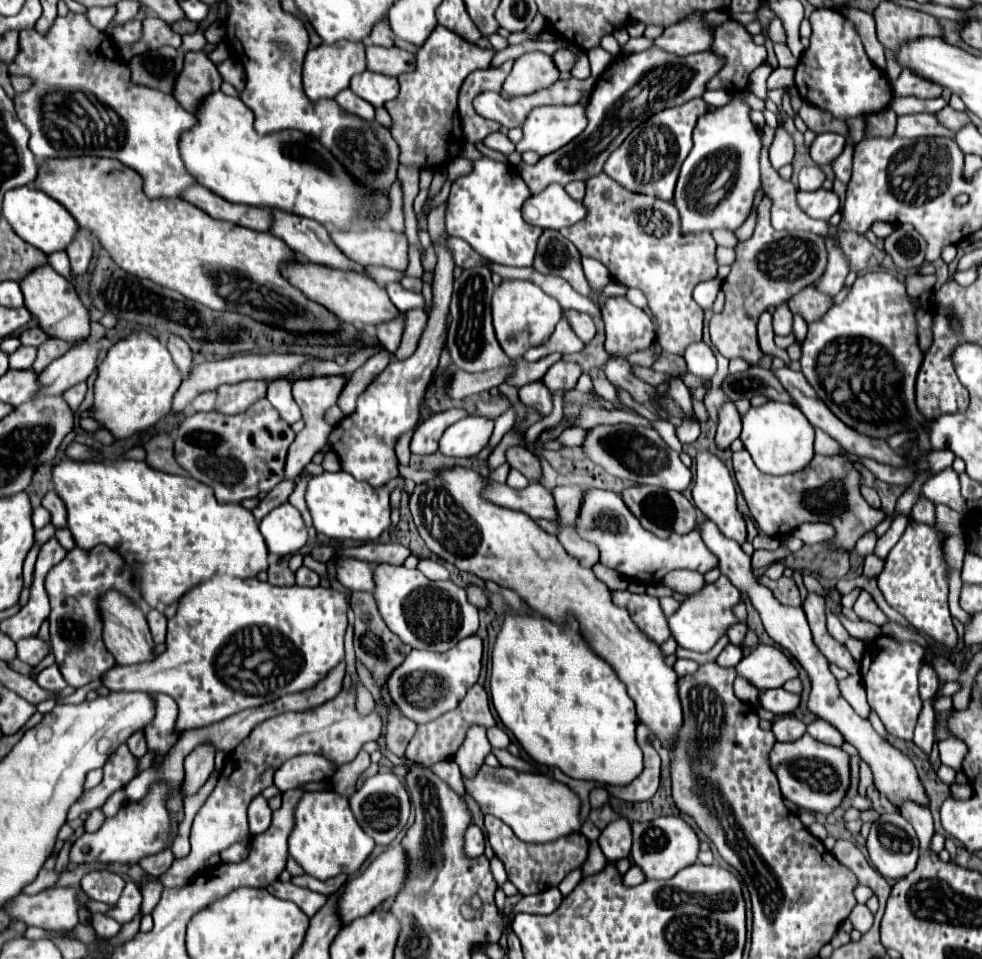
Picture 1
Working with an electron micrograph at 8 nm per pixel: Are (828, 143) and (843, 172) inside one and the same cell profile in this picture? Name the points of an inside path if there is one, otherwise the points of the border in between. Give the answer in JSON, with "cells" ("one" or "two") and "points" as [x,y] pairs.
{"cells":"two","points":[[831,164],[844,152],[845,146]]}

